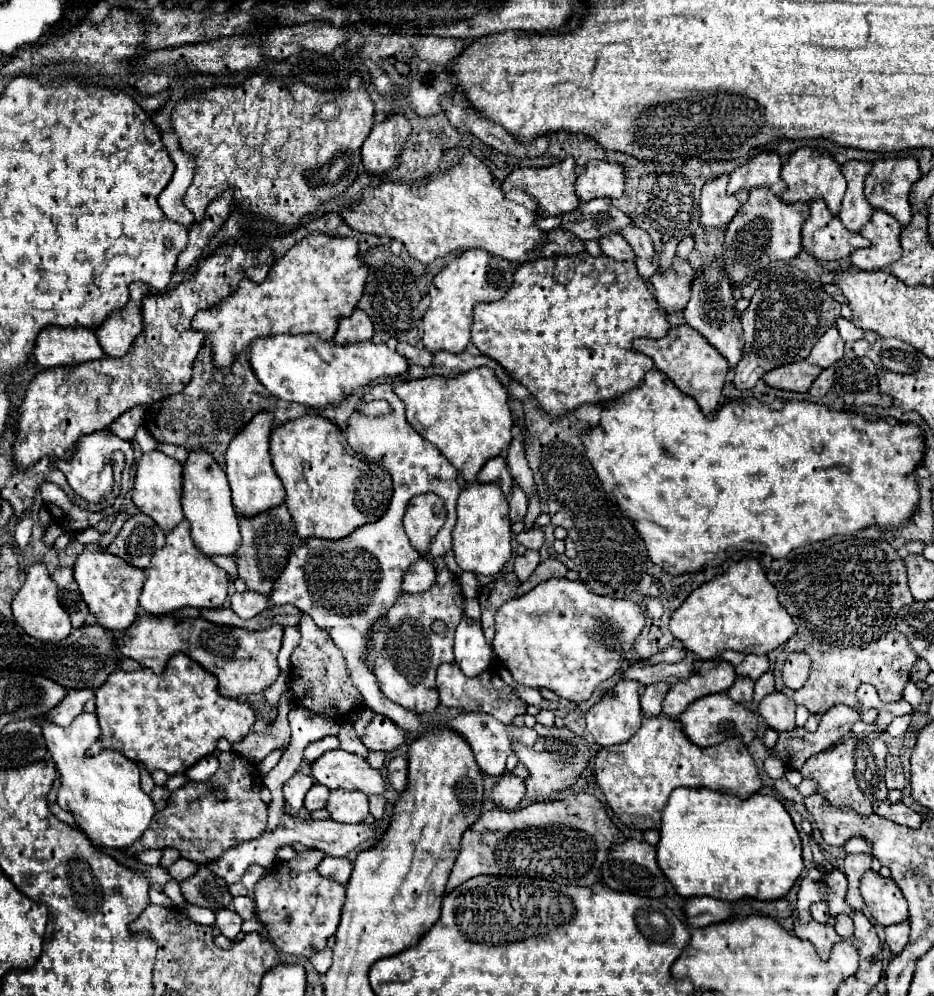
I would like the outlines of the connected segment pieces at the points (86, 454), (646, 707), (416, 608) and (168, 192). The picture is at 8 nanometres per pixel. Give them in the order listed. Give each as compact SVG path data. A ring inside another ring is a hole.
M108 430L82 436L82 438L78 440L78 444L76 444L76 450L74 450L72 458L68 458L68 460L58 460L58 458L56 458L56 460L52 462L52 466L64 472L64 476L68 478L70 486L74 488L74 492L76 492L78 496L82 496L86 502L102 502L102 500L110 494L110 490L112 490L112 476L100 476L100 472L102 472L104 464L110 460L112 452L116 452L116 450L122 450L124 456L128 458L128 464L124 466L124 474L130 474L130 468L132 468L132 464L134 464L130 442L120 440L118 436L114 436L114 434L108 432Z
M652 684L652 686L644 686L640 692L640 702L642 702L642 710L646 716L660 716L662 714L662 700L668 692L668 684Z
M430 558L430 562L436 570L436 582L432 588L420 594L400 596L394 606L374 622L370 640L366 644L366 660L382 694L416 714L430 714L438 706L438 692L434 682L436 670L444 662L454 662L454 633L464 616L464 596L456 574L448 570L444 558ZM436 620L446 624L444 634L436 634L432 630Z
M178 148L178 150L170 152L170 158L172 158L174 164L176 164L176 172L174 172L170 184L168 184L168 186L164 188L164 192L158 196L158 204L160 204L162 212L164 212L170 220L180 222L180 224L184 224L184 226L188 228L188 226L194 222L194 216L192 216L192 212L184 206L182 198L184 198L184 194L186 194L188 186L192 184L192 178L194 178L194 168L196 168L194 156L188 154L188 152L184 152L182 148Z

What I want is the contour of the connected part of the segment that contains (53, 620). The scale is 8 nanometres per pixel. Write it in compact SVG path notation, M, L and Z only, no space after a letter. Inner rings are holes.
M34 562L28 568L26 574L26 582L20 588L20 592L14 596L12 602L12 612L16 622L24 628L24 632L36 640L42 642L60 642L64 638L68 638L72 634L72 624L68 614L64 612L64 608L58 602L58 588L54 584L54 580L48 574L48 568L44 562Z

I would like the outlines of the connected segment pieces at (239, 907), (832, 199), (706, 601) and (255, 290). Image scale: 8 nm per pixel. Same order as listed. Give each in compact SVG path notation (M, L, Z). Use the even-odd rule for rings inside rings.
M238 896L238 898L234 898L234 904L232 906L242 916L242 920L250 920L254 916L254 902L250 898Z
M798 148L782 166L782 180L786 182L786 190L780 194L784 202L810 202L814 198L822 198L832 214L838 214L844 192L846 192L846 178L840 172L838 162L826 152L824 148Z
M742 560L734 568L730 568L726 574L696 588L686 598L686 602L672 614L670 632L674 634L674 638L684 642L686 650L694 652L700 660L712 660L720 656L724 650L738 650L738 652L748 652L748 654L768 654L776 650L780 644L788 642L796 634L796 624L792 622L792 616L786 612L786 608L778 602L778 592L768 582L762 566L754 560Z
M312 232L274 262L264 282L256 284L244 278L228 298L208 310L196 312L192 328L206 334L214 350L214 364L220 370L228 370L232 360L240 352L246 352L254 338L262 336L316 332L322 340L334 338L336 344L372 340L374 326L368 314L354 310L364 294L366 278L368 266L358 256L358 242L354 238ZM344 314L352 316L342 318Z

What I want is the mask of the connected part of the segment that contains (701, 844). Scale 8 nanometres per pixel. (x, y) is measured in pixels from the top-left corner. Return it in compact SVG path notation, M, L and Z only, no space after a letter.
M676 788L662 810L660 842L656 852L658 866L682 898L706 894L726 902L740 898L776 900L790 892L804 870L802 844L790 814L774 796L764 794L754 794L748 800L742 800L738 796L714 792L710 788Z

